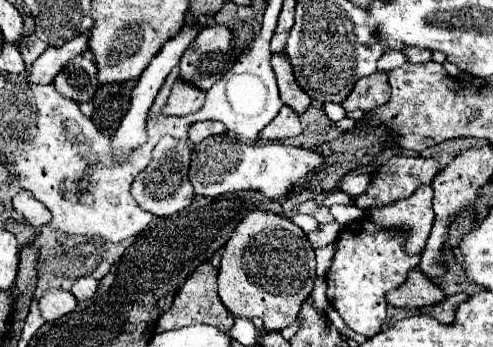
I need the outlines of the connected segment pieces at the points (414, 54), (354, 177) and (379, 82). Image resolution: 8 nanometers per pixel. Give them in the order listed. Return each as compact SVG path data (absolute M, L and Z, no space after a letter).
M403 47L403 53L409 57L413 63L425 63L431 59L433 51L431 49L419 49L419 47Z
M349 173L349 175L345 175L345 177L339 181L337 187L339 187L341 191L353 195L353 197L359 197L359 195L363 195L363 193L369 189L371 183L373 183L373 177L371 177L371 175Z
M373 73L371 77L359 79L349 93L349 97L343 101L345 111L355 111L361 109L363 113L369 113L389 101L391 87L387 83L387 73Z

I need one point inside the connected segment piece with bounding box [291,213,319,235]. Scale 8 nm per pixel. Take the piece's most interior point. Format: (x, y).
(307, 222)

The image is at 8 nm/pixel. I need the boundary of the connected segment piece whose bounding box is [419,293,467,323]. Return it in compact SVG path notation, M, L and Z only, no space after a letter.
M457 293L457 295L451 295L451 297L445 297L441 303L437 305L431 305L431 307L423 307L419 309L419 313L425 313L429 317L435 317L437 321L441 323L451 323L453 317L455 317L455 309L461 301L465 301L467 295L465 293Z

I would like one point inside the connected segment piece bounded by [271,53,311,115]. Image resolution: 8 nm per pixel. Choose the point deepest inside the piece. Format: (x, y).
(291, 94)

